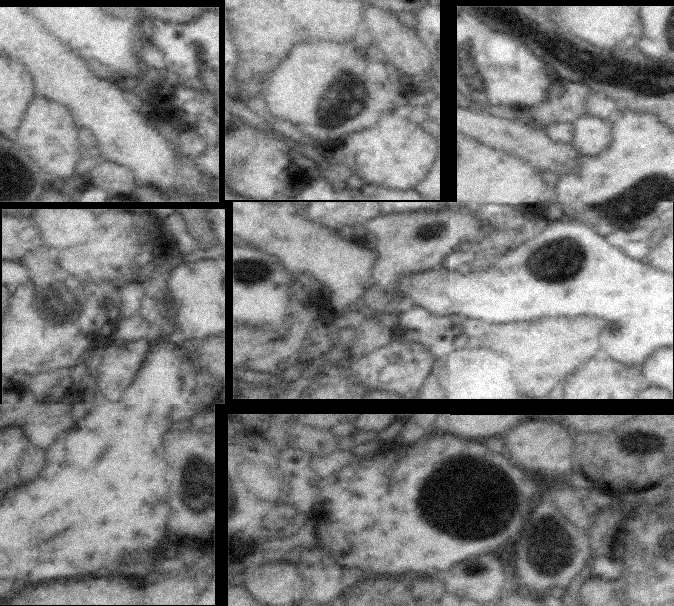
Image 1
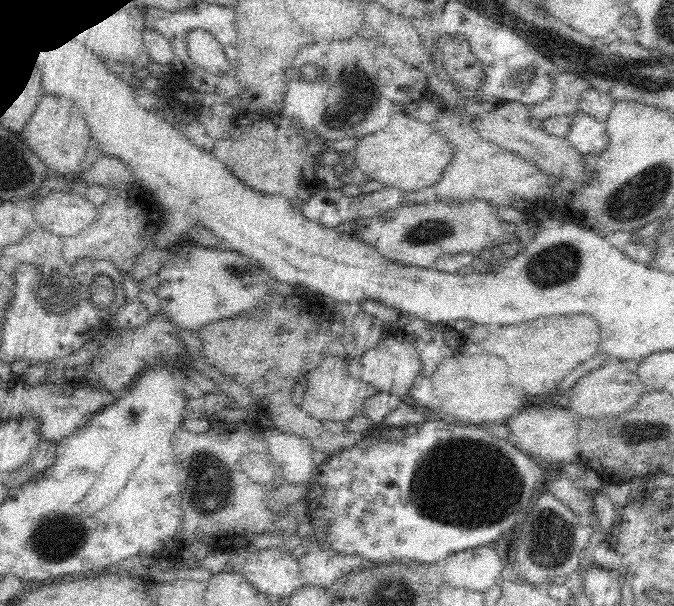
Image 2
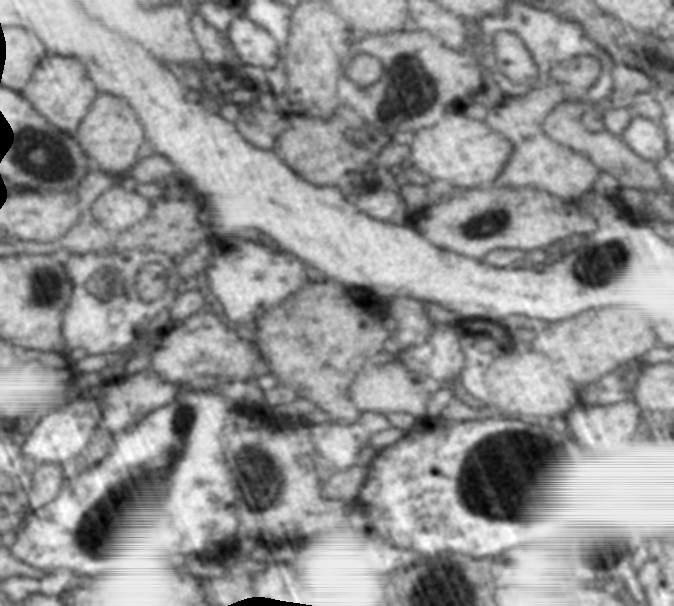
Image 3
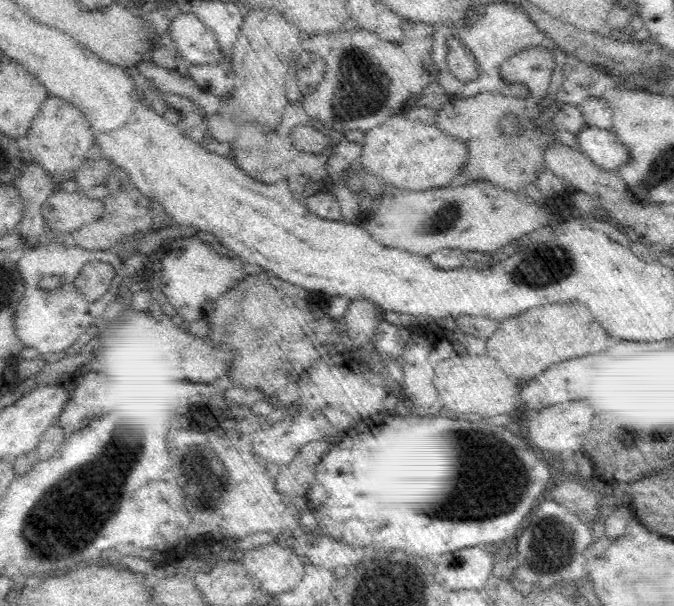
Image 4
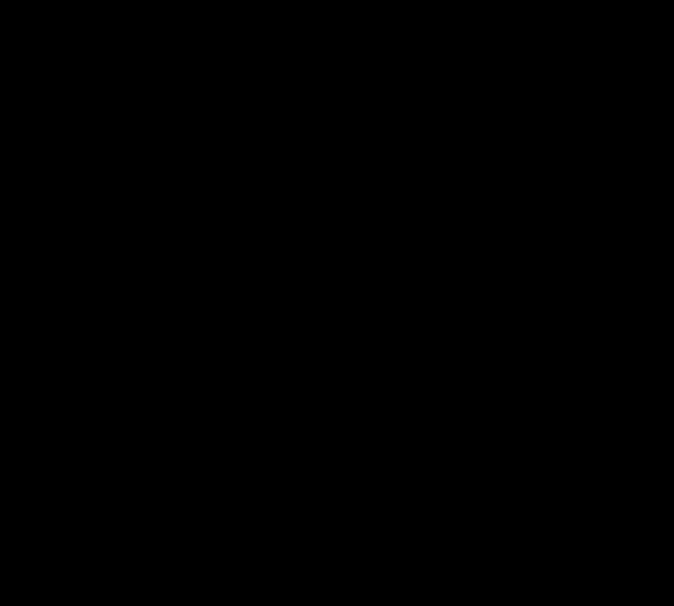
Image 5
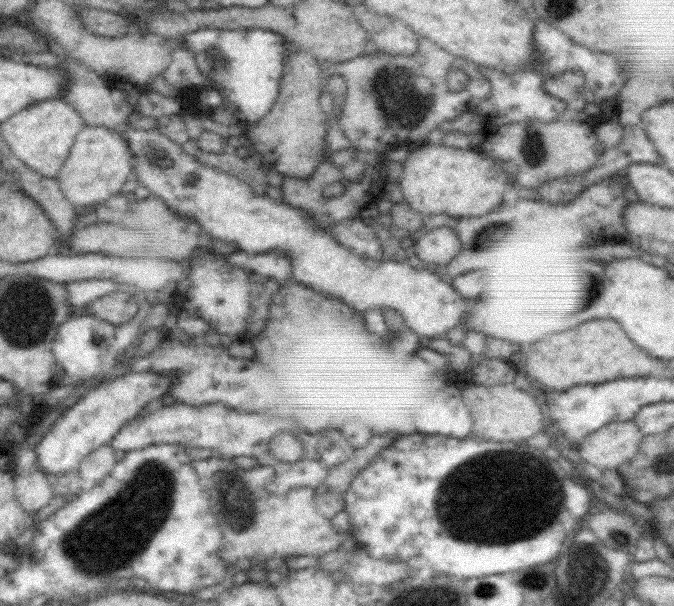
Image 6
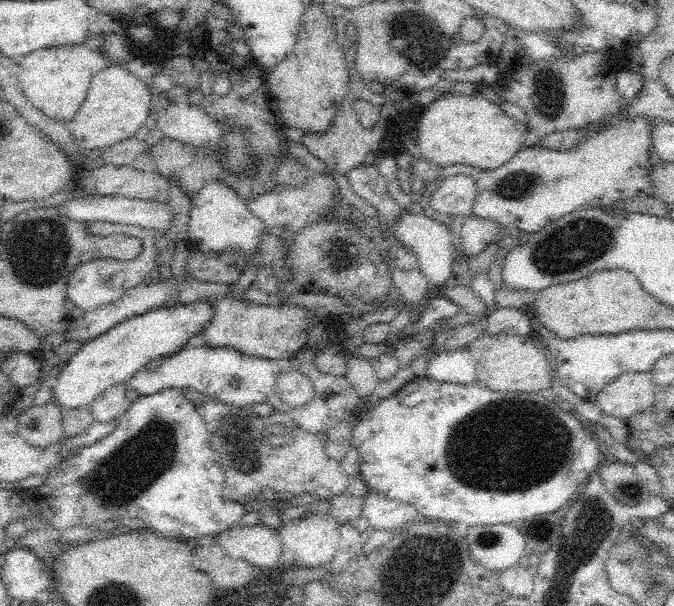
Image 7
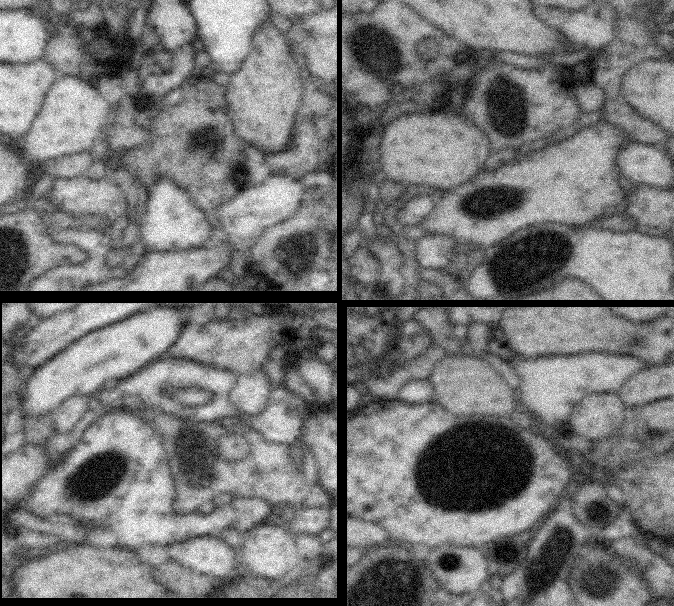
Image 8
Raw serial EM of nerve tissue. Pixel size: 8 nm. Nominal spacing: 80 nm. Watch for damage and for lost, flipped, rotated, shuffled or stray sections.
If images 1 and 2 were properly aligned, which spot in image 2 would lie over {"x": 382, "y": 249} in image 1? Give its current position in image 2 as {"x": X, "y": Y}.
{"x": 374, "y": 254}

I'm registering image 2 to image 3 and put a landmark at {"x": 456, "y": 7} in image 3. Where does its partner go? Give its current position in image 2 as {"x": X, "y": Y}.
{"x": 403, "y": 10}

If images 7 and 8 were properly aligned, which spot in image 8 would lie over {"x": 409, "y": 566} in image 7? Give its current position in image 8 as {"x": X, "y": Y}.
{"x": 376, "y": 591}

